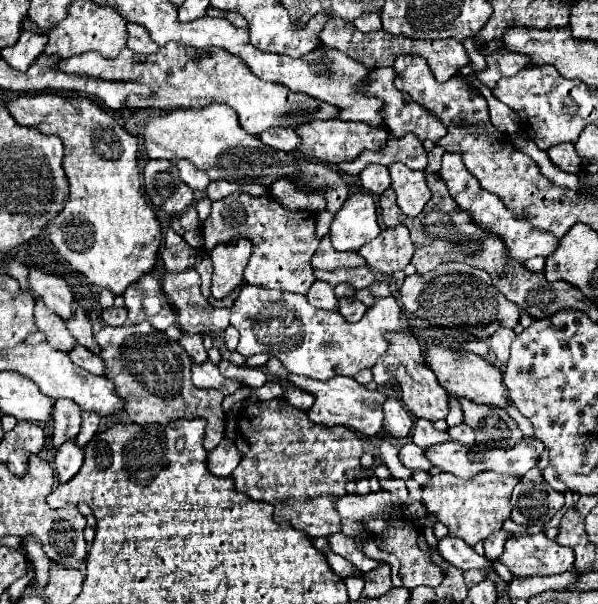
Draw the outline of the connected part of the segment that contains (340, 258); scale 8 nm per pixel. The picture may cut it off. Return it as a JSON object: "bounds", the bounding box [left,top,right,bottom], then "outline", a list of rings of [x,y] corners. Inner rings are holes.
{"bounds":[312,236,364,270],"outline":[[[330,236],[320,240],[318,250],[312,256],[312,266],[318,270],[338,270],[338,268],[356,268],[364,266],[364,260],[358,252],[338,252],[330,244]]]}

